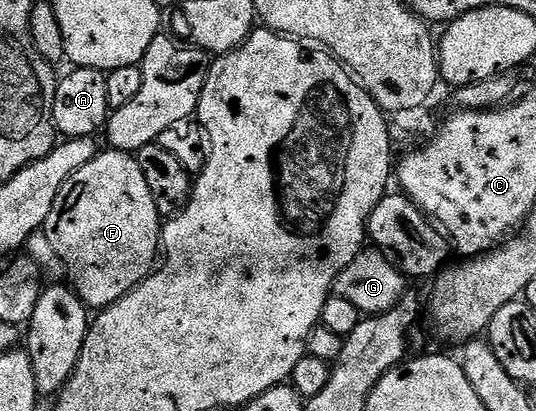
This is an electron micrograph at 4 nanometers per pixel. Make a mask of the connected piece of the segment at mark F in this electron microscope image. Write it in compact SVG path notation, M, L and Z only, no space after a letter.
M115 150L107 151L101 151L90 162L86 162L86 166L82 166L82 170L78 170L64 183L42 229L50 238L50 246L54 246L56 257L59 258L63 271L68 271L69 278L67 277L67 279L70 281L71 287L92 310L108 308L114 302L121 300L128 292L134 291L147 276L152 275L162 252L162 217L158 206L154 206L154 194L150 194L150 186L146 186L146 177L142 175L142 166L138 166L135 155Z

